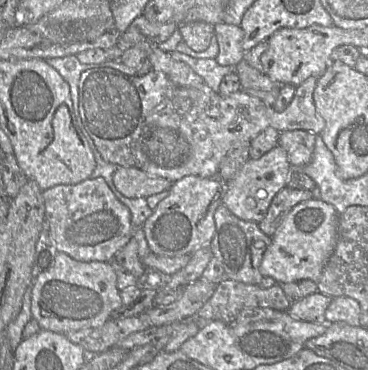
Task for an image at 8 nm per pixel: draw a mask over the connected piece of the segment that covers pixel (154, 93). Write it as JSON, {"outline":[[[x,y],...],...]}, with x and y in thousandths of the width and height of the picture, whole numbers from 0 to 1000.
{"outline":[[[255,184],[239,192],[228,192],[220,200],[215,219],[215,297],[217,316],[228,343],[245,362],[255,389],[269,408],[277,427],[304,443],[315,443],[329,451],[367,451],[408,476],[432,476],[457,484],[465,495],[473,495],[492,481],[514,473],[530,473],[549,481],[573,481],[592,473],[595,446],[603,427],[617,416],[625,400],[639,386],[679,386],[698,365],[728,343],[750,349],[755,357],[772,357],[785,351],[832,351],[853,362],[870,362],[883,343],[880,322],[864,308],[851,273],[851,249],[867,205],[842,205],[823,224],[810,230],[802,241],[802,254],[783,281],[783,286],[766,300],[750,300],[739,286],[720,281],[704,265],[679,257],[660,241],[636,249],[617,259],[603,259],[595,249],[579,246],[557,224],[533,235],[495,235],[470,224],[446,197],[424,195],[418,189],[402,195],[394,203],[345,203],[304,184]]]}

